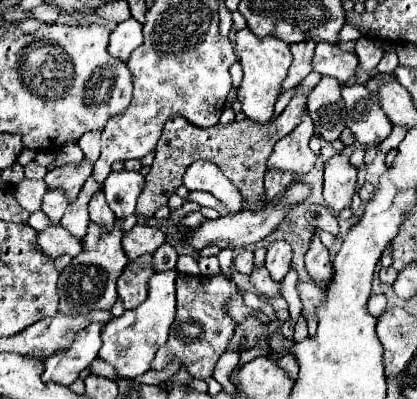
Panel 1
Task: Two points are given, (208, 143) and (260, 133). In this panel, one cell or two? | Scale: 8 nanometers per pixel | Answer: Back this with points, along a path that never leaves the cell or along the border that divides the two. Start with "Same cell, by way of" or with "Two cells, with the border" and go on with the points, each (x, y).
Same cell, by way of (234, 136)

